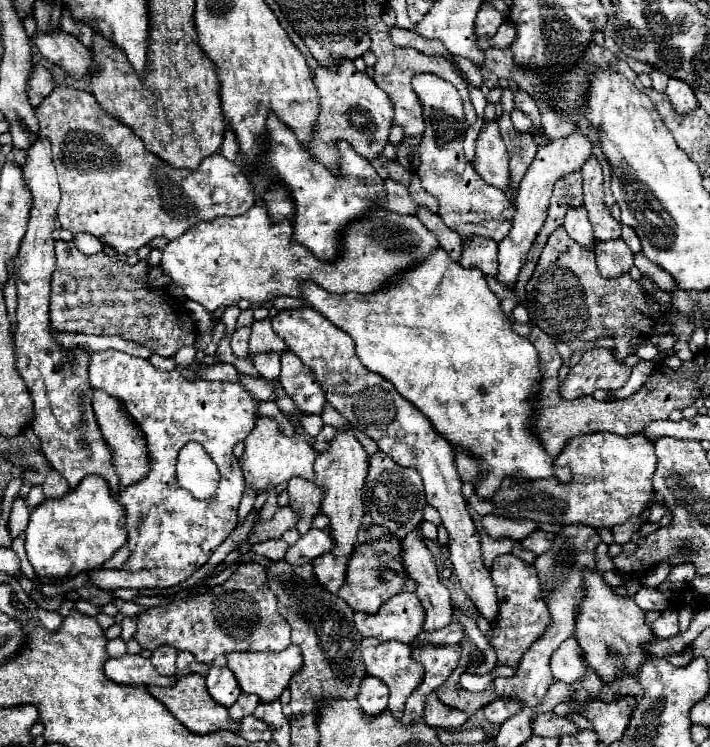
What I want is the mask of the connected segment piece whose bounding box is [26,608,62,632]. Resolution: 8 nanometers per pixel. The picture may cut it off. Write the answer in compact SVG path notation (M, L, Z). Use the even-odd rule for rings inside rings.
M42 608L26 612L26 618L38 618L42 622L42 626L46 630L50 630L50 632L58 630L60 628L60 622L62 622L62 616L58 612L50 612L50 610L42 610Z

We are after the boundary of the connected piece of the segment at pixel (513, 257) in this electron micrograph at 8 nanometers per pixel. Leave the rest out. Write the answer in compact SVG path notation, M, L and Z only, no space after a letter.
M576 130L574 134L562 138L562 140L552 140L548 146L540 146L536 152L536 158L532 160L530 168L526 170L520 186L518 186L518 194L516 194L516 216L514 216L514 226L510 230L510 234L498 242L498 274L496 280L506 286L506 288L514 288L518 272L522 268L522 264L526 262L526 254L538 234L538 230L542 228L544 220L546 220L546 210L550 204L550 192L554 190L554 184L558 178L568 176L570 172L576 172L582 168L582 164L586 162L586 158L592 152L592 140L588 136L584 136L580 130Z

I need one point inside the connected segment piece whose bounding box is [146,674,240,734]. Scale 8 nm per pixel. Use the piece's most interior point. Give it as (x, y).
(189, 701)

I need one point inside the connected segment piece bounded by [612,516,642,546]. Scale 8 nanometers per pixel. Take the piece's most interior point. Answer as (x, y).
(622, 534)

